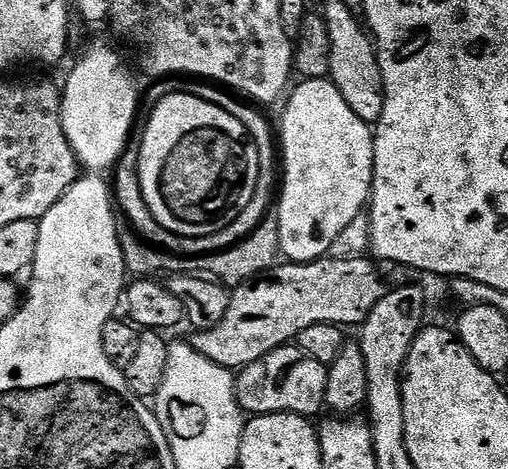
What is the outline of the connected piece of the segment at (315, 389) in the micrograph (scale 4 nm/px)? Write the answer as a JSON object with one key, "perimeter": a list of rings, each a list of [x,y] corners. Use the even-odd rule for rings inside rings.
{"perimeter":[[[298,345],[278,346],[253,364],[238,371],[235,391],[239,407],[251,416],[260,414],[302,414],[312,416],[324,409],[327,367],[313,360]]]}

